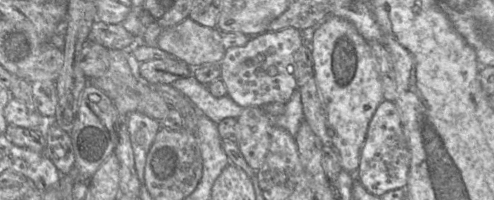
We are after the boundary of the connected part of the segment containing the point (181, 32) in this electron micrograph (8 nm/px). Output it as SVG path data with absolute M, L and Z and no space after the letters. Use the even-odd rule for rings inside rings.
M187 18L176 26L164 29L157 40L157 46L174 58L185 62L191 68L205 64L220 63L226 53L217 28L209 28Z

